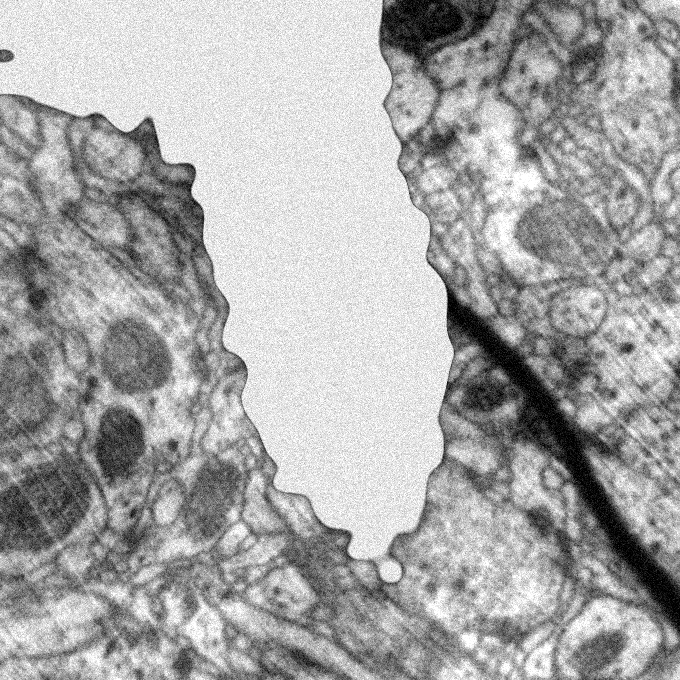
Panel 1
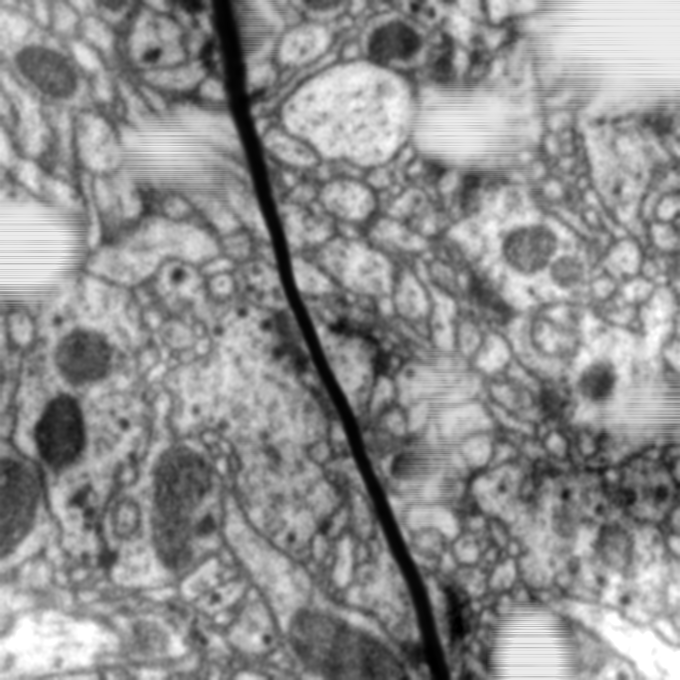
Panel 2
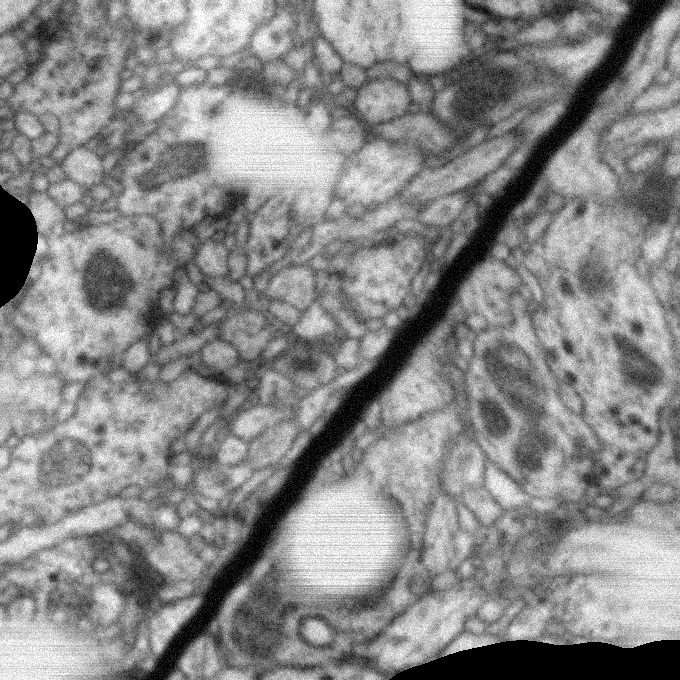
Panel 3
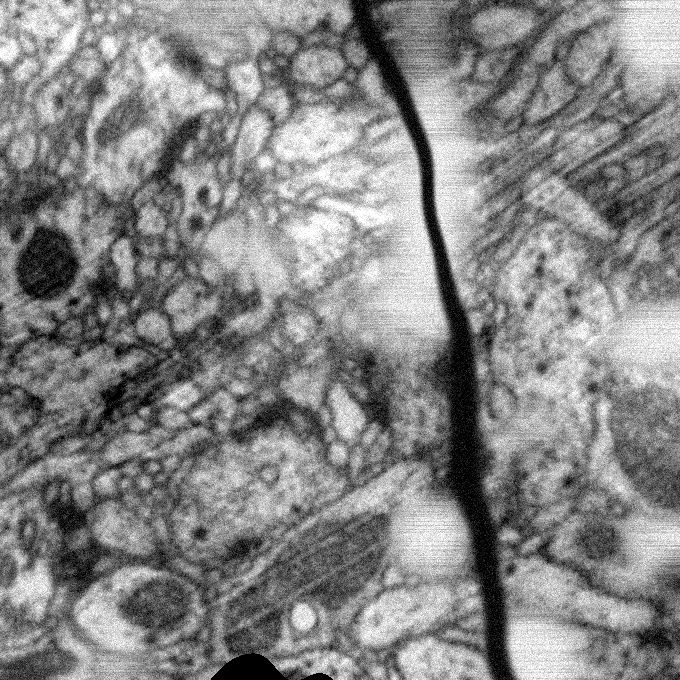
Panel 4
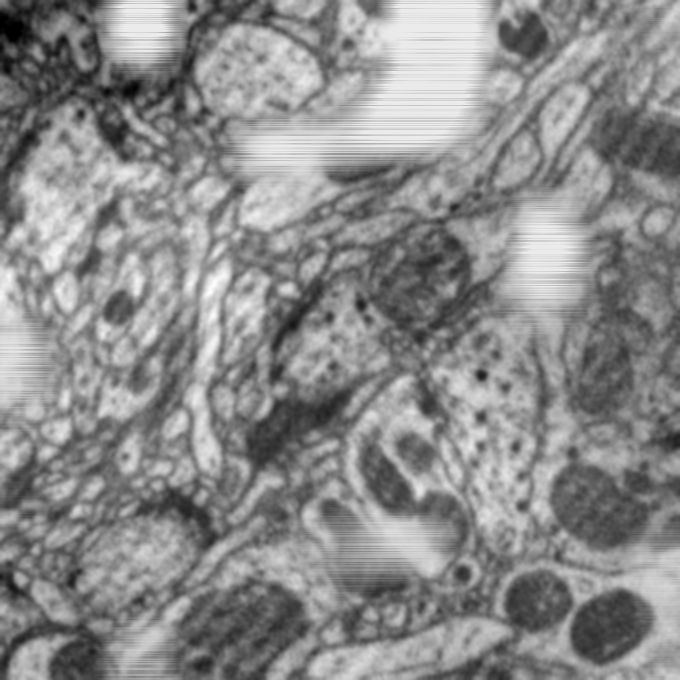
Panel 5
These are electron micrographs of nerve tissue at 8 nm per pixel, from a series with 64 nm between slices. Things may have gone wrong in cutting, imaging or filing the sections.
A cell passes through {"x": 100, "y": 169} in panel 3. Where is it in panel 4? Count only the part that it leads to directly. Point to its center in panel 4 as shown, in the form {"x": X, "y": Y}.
{"x": 53, "y": 105}

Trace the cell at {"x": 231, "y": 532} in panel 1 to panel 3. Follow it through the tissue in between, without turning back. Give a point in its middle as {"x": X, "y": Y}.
{"x": 503, "y": 488}

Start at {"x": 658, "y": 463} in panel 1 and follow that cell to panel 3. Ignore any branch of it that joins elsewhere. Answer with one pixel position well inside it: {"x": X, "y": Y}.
{"x": 32, "y": 411}

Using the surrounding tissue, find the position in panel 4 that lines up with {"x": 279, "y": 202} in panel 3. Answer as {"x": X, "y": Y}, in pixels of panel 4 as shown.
{"x": 210, "y": 159}

